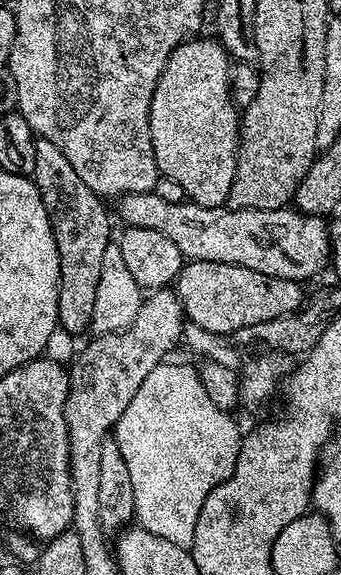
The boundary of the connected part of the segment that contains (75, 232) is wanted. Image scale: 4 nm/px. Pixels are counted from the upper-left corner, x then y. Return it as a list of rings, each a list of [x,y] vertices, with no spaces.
[[[41,137],[35,139],[35,172],[33,181],[41,192],[41,200],[45,204],[45,212],[49,216],[49,224],[53,228],[53,240],[57,240],[57,256],[59,257],[59,295],[57,296],[58,329],[67,334],[87,334],[93,320],[93,299],[97,297],[97,283],[101,280],[101,260],[105,256],[105,248],[113,240],[111,234],[111,218],[107,215],[104,199],[81,180],[81,176],[73,169],[73,164],[61,153],[57,144],[49,144],[49,140]]]

